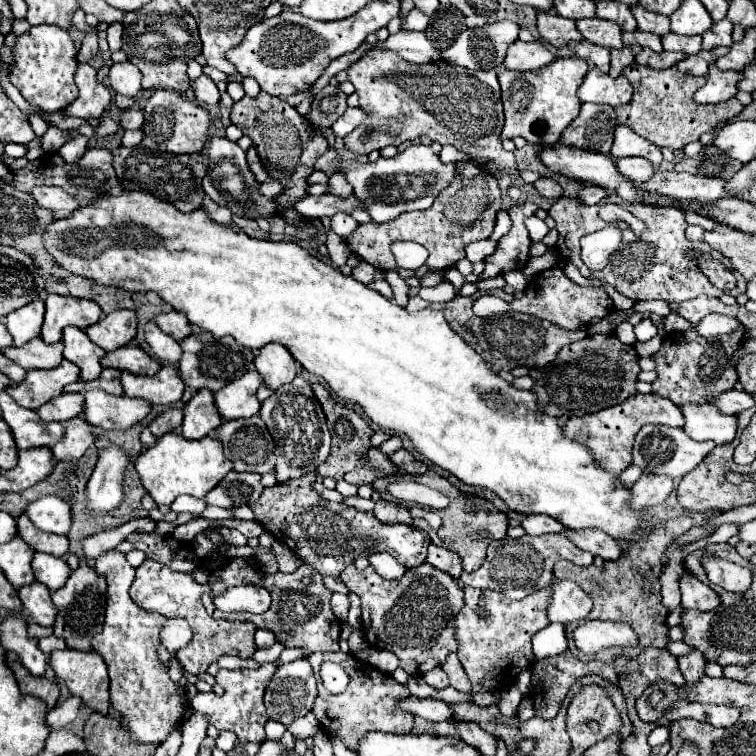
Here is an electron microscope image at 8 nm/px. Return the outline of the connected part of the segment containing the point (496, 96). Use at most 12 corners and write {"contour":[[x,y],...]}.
{"contour":[[370,49],[346,73],[362,109],[404,123],[354,129],[352,153],[426,135],[518,173],[500,143],[494,71],[414,65]]}

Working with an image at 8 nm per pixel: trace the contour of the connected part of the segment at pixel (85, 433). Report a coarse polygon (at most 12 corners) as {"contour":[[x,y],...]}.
{"contour":[[66,421],[52,447],[56,461],[78,461],[92,443],[92,425]]}

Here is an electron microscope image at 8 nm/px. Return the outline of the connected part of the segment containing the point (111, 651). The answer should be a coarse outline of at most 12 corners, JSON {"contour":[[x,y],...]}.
{"contour":[[100,553],[110,703],[138,743],[164,743],[186,691],[158,659],[168,617],[128,595],[126,553]]}

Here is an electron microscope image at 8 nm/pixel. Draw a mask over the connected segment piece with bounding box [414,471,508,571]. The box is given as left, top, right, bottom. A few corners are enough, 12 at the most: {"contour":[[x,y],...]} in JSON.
{"contour":[[436,471],[414,479],[448,497],[436,533],[462,559],[464,571],[484,563],[488,543],[504,539],[508,519],[492,503],[476,507]]}

